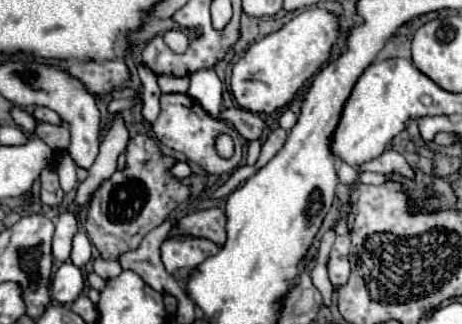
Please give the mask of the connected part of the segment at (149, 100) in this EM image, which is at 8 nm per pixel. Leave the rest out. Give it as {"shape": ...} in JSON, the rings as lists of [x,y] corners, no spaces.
{"shape":[[[145,65],[137,68],[143,85],[142,93],[142,116],[148,123],[153,123],[160,113],[161,91],[157,84],[156,75]]]}

